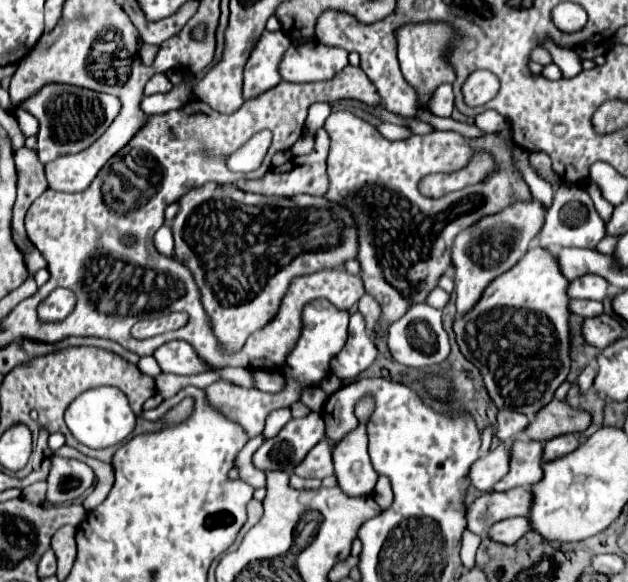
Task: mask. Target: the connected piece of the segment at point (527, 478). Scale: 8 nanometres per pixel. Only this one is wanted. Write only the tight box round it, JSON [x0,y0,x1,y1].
[494,440,544,492]

